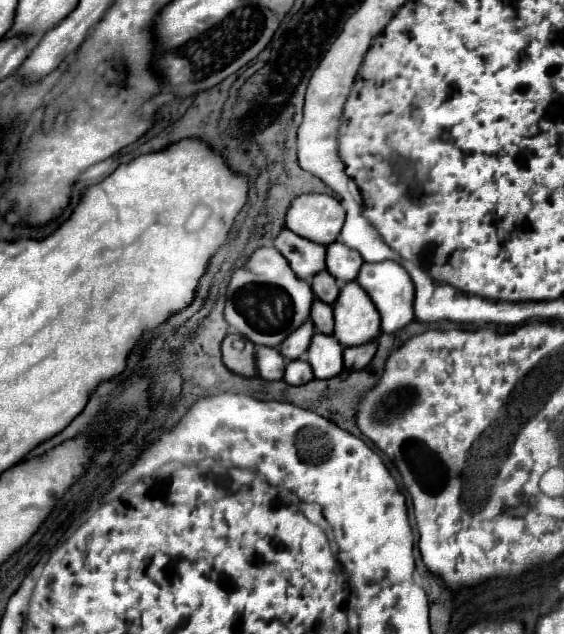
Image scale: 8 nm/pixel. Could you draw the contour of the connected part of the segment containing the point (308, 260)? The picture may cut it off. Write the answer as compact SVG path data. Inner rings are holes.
M282 228L280 234L274 238L274 248L288 260L290 268L296 272L298 278L310 280L310 276L326 268L326 246L296 236L288 228Z

